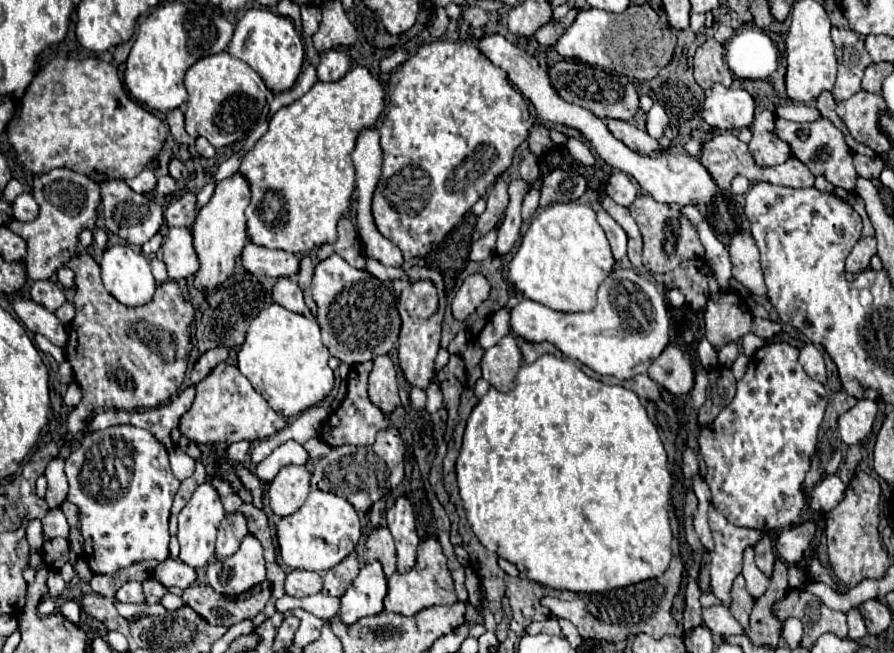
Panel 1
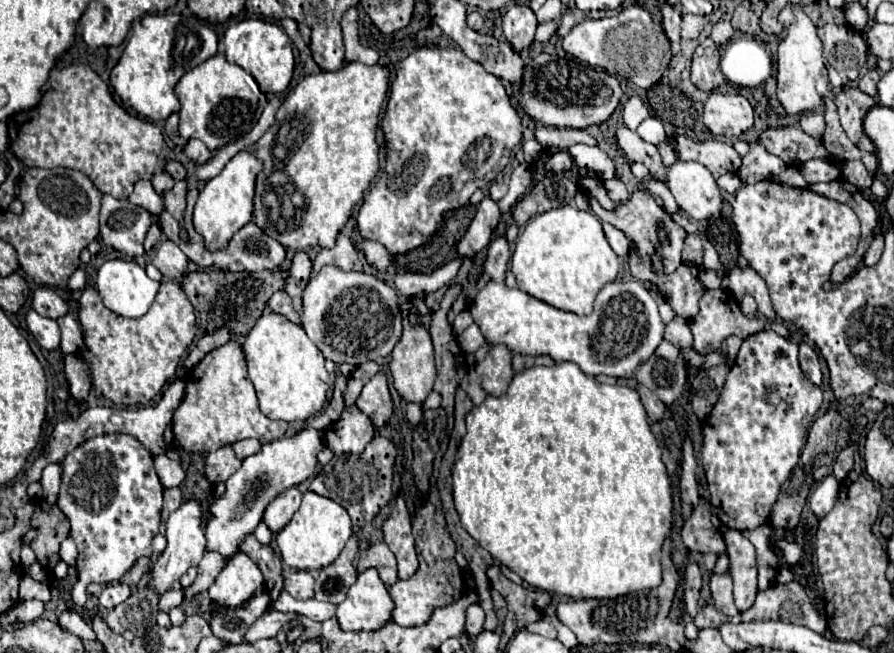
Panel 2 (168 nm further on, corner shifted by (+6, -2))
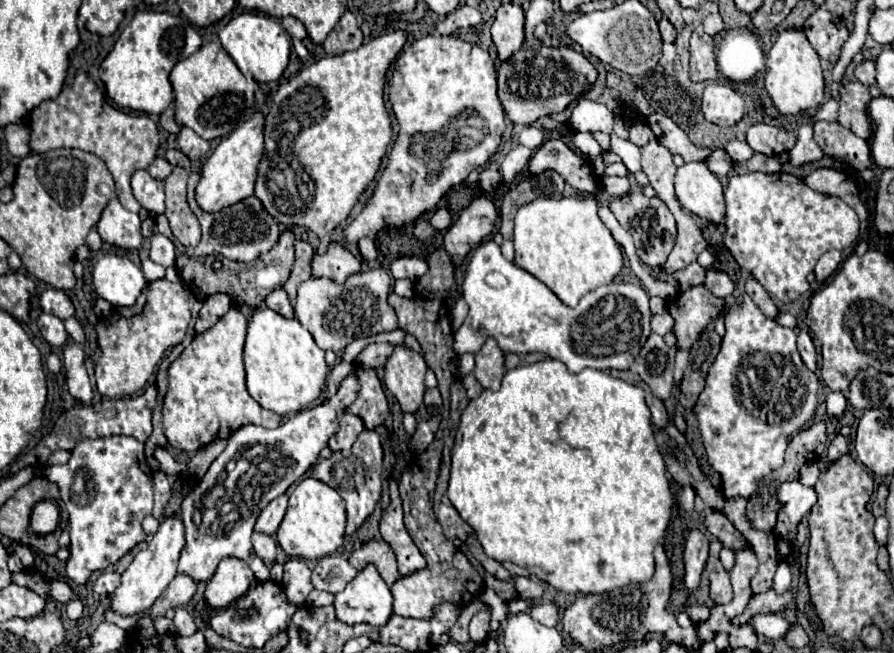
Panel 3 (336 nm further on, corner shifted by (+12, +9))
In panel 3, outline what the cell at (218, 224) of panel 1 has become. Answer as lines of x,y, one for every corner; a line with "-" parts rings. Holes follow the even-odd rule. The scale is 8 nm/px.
254,113
244,125
220,141
214,153
202,167
202,177
196,187
196,201
204,211
220,211
254,195
256,169
264,157
264,115

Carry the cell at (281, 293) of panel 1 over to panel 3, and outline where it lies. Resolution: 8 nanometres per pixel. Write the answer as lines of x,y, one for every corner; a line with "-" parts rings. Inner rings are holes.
280,287
280,289
274,289
274,291
266,297
266,305
268,305
272,311
280,313
282,317
286,317
286,319
292,319
292,317
294,317
294,309
292,309
290,299
288,299
288,295
284,293
282,287

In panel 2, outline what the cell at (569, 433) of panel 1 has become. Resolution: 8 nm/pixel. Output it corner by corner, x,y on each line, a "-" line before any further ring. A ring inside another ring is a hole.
556,362
552,366
534,366
534,368
528,368
524,372
518,372
514,374
510,386
508,386
508,392
500,398
494,398
494,396
486,396
486,400
480,404
480,406
474,406
472,412
466,416
466,436
462,438
460,446
458,446
458,452
456,452
456,460
452,466
452,489
453,489
453,501
458,514
462,514
462,526
466,528
466,532
484,548
492,554
494,560
498,560
500,564
508,566
512,572
516,572
524,582
528,582
530,586
536,586
536,588
542,588
546,592
552,592
552,594
560,594
560,596
568,596
568,598
616,598
616,596
624,596
624,594
630,594
630,592
638,592
638,590
648,590
648,588
656,588
660,584
660,548
662,548
662,542
664,538
668,536
670,528
672,528
672,490
670,490
670,478
668,478
668,472
666,472
666,466
662,462
662,451
658,446
658,441
650,430
650,425
647,420
647,414
640,404
640,398
638,398
638,392
636,390
630,390
626,386
608,386
608,384
600,384
596,382
592,376
586,376
574,362

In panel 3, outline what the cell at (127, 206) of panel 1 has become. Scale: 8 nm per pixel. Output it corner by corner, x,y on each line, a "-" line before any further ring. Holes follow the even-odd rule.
112,199
110,205
104,209
98,225
100,237
114,247
122,249
140,249
142,235
140,235
140,217
120,205
118,199

